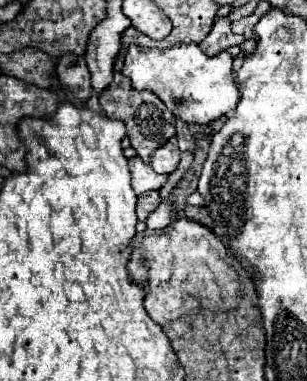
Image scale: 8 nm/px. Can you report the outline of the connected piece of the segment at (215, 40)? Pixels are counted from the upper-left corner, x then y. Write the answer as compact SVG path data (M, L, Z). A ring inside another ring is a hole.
M222 16L222 18L218 18L218 20L214 22L210 34L208 34L198 46L200 46L202 52L214 56L214 54L218 54L218 52L222 52L222 50L228 50L228 48L234 46L234 44L242 44L244 40L246 40L244 36L238 36L238 34L234 34L234 32L230 30L230 20L228 20L226 16Z

